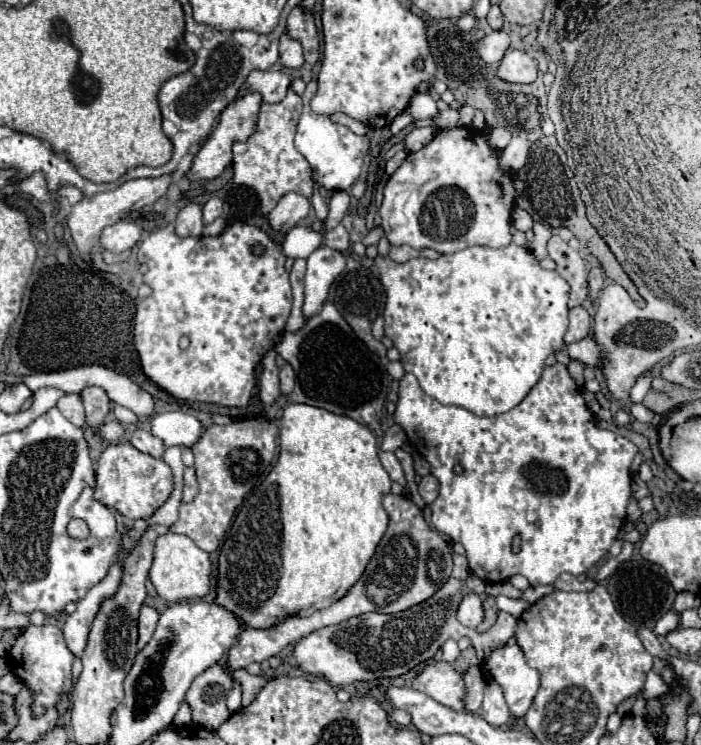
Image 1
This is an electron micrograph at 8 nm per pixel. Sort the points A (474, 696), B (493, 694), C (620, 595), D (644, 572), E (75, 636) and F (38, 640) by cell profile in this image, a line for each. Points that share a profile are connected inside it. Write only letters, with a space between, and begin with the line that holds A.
A
B
C D
E
F

